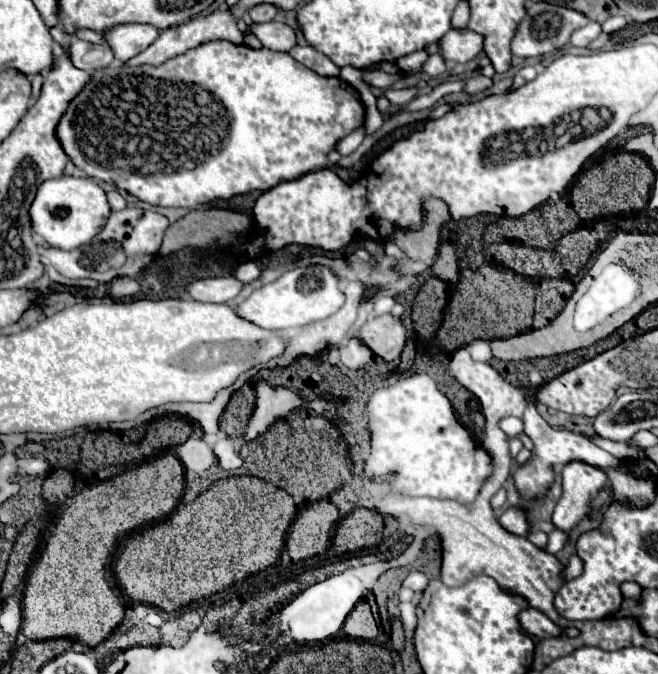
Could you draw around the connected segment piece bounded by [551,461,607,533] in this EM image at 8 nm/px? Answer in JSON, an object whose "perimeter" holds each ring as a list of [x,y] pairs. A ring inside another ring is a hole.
{"perimeter":[[[567,463],[563,467],[563,493],[555,505],[551,523],[569,533],[591,509],[591,499],[605,487],[607,475],[585,463]]]}

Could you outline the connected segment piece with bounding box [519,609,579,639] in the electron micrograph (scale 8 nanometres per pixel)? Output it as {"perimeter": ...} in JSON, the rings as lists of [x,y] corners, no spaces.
{"perimeter":[[[525,609],[519,613],[519,621],[523,625],[523,629],[529,633],[529,635],[535,635],[539,639],[543,637],[559,637],[559,635],[565,635],[565,637],[575,637],[579,631],[575,627],[559,627],[555,625],[549,617],[545,617],[541,611],[537,609]]]}

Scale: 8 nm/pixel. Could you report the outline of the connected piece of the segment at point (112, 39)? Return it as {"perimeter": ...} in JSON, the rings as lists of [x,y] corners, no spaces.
{"perimeter":[[[121,23],[119,27],[111,27],[111,31],[103,31],[105,43],[119,61],[127,61],[147,49],[157,35],[159,31],[155,27],[143,23]]]}

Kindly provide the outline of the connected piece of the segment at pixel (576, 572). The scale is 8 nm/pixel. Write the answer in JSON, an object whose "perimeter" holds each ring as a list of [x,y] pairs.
{"perimeter":[[[573,555],[571,559],[569,559],[569,565],[567,565],[567,569],[563,571],[563,575],[565,575],[565,579],[575,579],[575,577],[579,577],[583,573],[583,561],[577,557],[577,555]]]}

